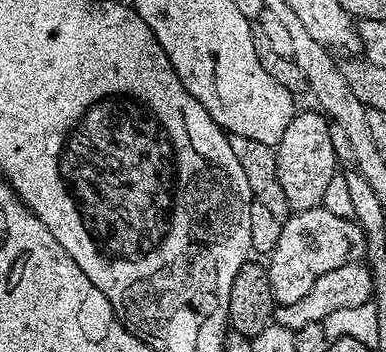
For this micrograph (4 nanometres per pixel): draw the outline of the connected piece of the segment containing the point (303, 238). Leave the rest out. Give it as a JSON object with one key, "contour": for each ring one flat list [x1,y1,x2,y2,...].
{"contour":[[322,207,292,212,283,222,281,239,277,239,277,247,266,262,276,306,305,299,321,275,329,275,329,271,337,271,337,267,358,262,366,251,367,234,354,220,333,215,333,211]]}

